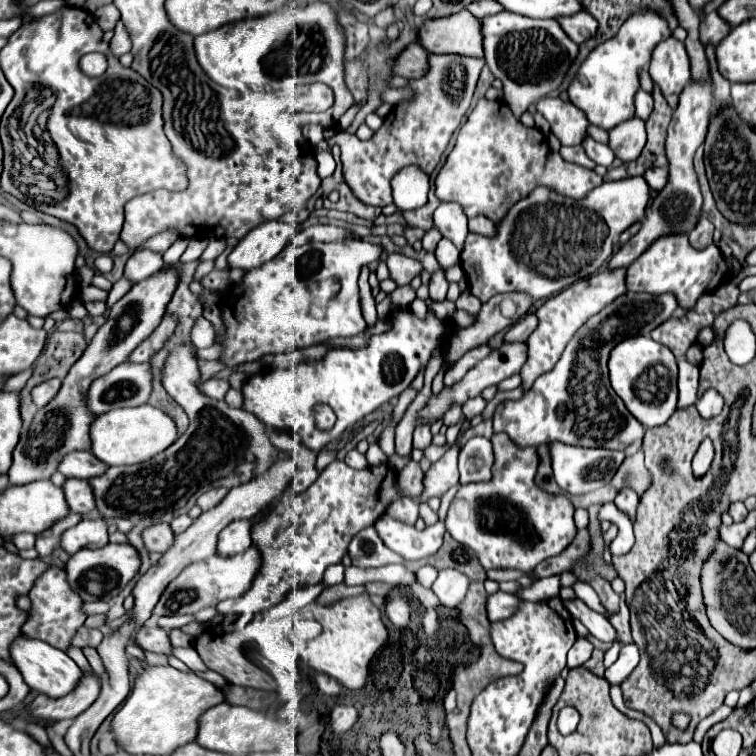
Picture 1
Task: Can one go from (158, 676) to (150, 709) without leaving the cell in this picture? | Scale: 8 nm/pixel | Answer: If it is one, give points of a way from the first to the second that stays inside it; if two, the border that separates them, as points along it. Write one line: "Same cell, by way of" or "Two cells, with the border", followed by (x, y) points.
Same cell, by way of (158, 693)

